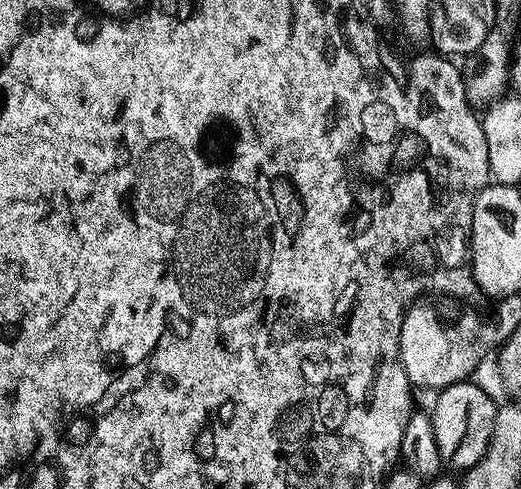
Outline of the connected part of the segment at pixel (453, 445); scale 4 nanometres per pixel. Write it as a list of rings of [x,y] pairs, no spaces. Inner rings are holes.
[[[465,380],[439,389],[436,396],[438,399],[434,402],[432,417],[440,456],[444,460],[454,458],[455,464],[463,465],[462,467],[479,462],[490,447],[499,403],[494,402],[493,396],[484,387],[477,386],[474,380]]]

